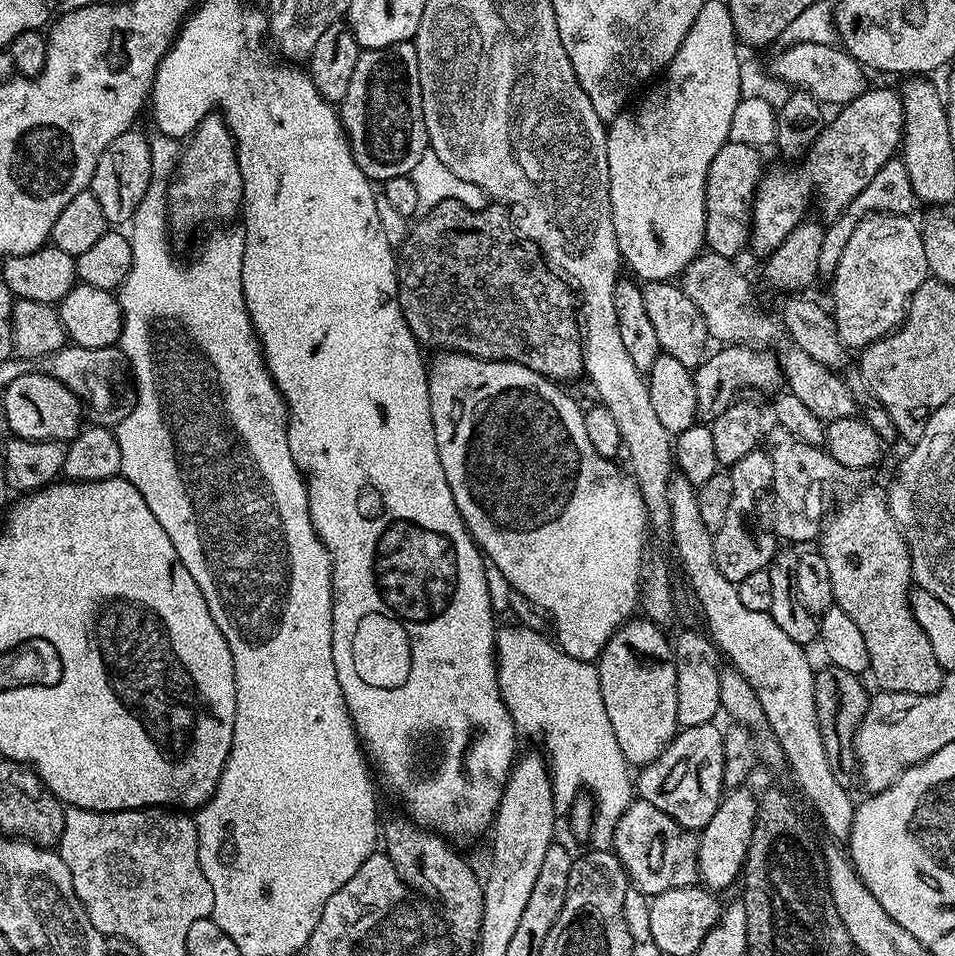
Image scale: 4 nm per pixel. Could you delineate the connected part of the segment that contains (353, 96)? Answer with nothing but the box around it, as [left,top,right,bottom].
[338,43,430,182]

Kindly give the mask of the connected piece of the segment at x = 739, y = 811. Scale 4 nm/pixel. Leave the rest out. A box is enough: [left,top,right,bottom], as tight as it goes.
[698,787,758,894]

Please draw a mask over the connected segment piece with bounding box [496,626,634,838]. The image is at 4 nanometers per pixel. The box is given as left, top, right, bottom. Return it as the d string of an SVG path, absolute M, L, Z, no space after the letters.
M523 626L501 627L496 633L496 681L500 687L500 697L512 716L517 733L528 736L541 736L550 747L556 748L552 760L550 756L550 775L552 790L557 797L581 795L580 787L585 784L592 793L598 811L595 813L595 827L604 838L611 837L622 814L634 799L634 776L622 750L618 750L618 738L614 738L614 726L606 718L606 706L600 693L600 674L595 663L578 658L570 658L564 649L557 646L545 633L535 632Z

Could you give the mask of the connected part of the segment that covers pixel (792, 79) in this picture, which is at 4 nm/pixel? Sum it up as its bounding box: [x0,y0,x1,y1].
[774,42,866,106]

